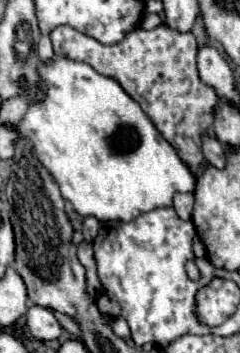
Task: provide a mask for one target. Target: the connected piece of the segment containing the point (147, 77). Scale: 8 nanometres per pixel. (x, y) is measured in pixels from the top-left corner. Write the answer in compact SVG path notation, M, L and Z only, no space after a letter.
M163 23L151 31L135 29L121 43L101 45L99 41L63 25L51 31L51 41L57 57L87 61L97 73L119 81L125 93L141 105L157 131L175 147L189 171L197 173L205 161L201 137L217 137L213 131L213 113L215 103L219 103L219 95L213 87L199 79L197 39L191 31L179 33Z

